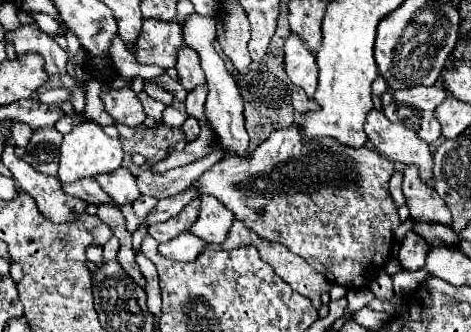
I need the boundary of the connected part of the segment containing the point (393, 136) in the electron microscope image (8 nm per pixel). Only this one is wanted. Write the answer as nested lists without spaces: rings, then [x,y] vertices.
[[[371,110],[367,114],[365,132],[373,144],[373,148],[387,156],[393,162],[401,162],[405,166],[417,166],[423,182],[431,180],[433,154],[425,140],[419,140],[415,132],[403,128],[403,124],[393,124],[385,118],[383,112]]]

